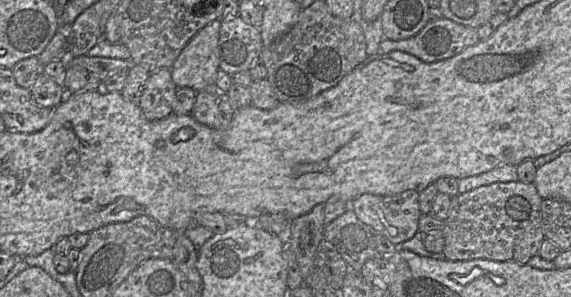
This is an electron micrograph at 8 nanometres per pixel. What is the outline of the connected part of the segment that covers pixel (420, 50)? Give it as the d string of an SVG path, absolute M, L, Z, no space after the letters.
M441 17L432 19L414 36L392 40L383 38L379 52L393 50L409 53L423 62L433 63L450 58L479 41L477 28L458 24Z

